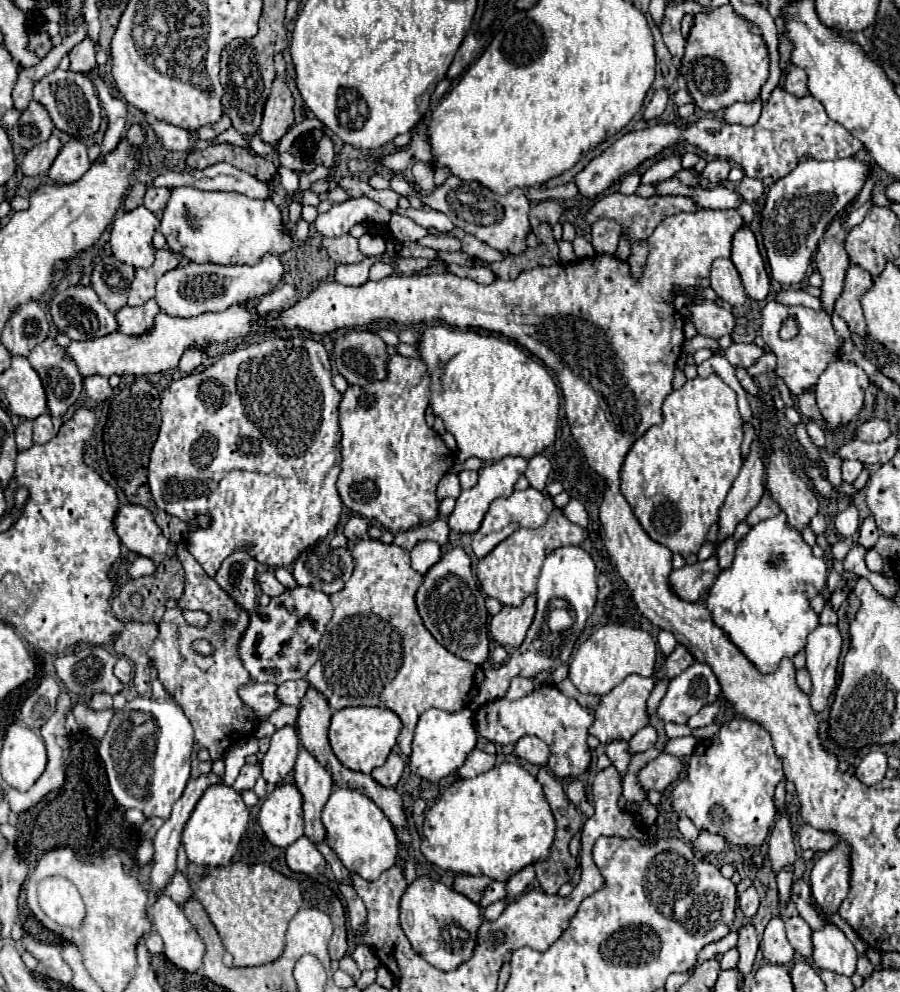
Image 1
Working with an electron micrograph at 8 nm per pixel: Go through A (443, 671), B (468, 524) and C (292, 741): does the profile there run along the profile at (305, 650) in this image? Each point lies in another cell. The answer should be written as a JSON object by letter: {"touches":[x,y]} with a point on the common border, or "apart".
{"A":{"touches":[321,636]},"B":"apart","C":"apart"}

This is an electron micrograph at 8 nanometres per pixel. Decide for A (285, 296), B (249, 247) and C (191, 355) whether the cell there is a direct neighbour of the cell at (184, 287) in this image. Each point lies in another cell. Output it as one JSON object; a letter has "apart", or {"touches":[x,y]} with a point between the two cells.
{"A":{"touches":[268,292]},"B":{"touches":[236,264]},"C":"apart"}

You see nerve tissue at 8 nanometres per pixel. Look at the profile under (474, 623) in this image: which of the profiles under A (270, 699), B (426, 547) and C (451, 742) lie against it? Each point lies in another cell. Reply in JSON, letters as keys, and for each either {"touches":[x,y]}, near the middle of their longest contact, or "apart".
{"A":"apart","B":{"touches":[432,564]},"C":"apart"}

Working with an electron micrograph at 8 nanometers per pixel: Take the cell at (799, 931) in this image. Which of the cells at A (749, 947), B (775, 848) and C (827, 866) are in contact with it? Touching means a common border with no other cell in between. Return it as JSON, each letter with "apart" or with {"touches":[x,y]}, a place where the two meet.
{"A":"apart","B":"apart","C":"apart"}

